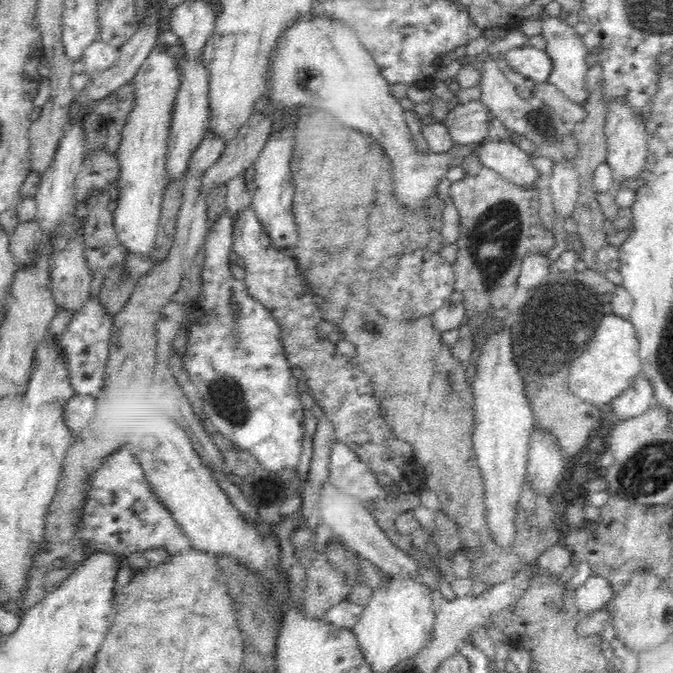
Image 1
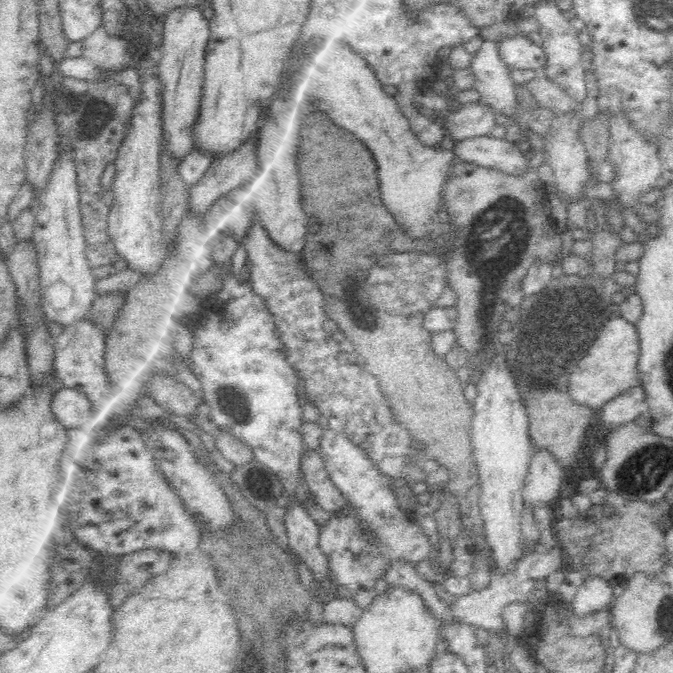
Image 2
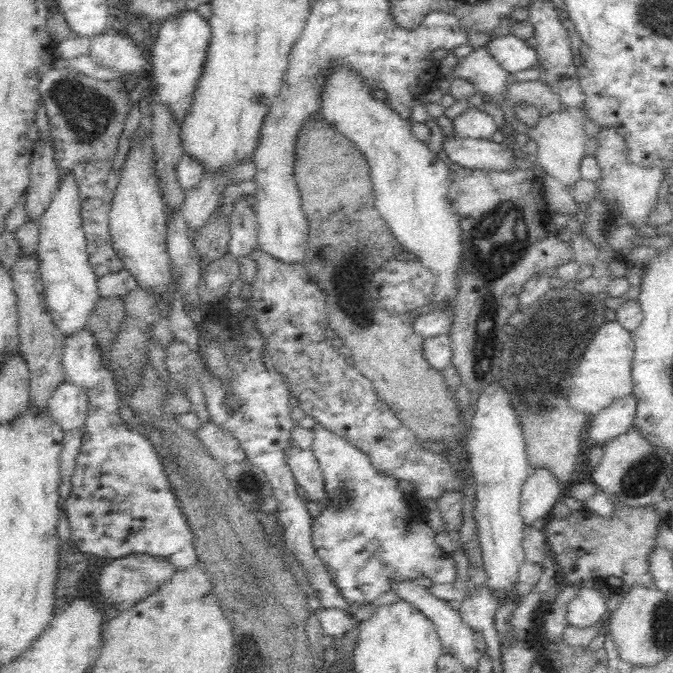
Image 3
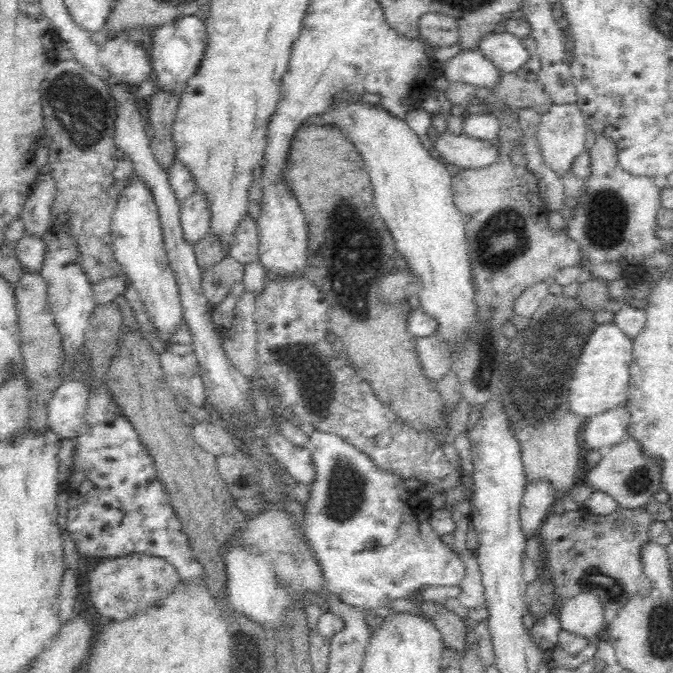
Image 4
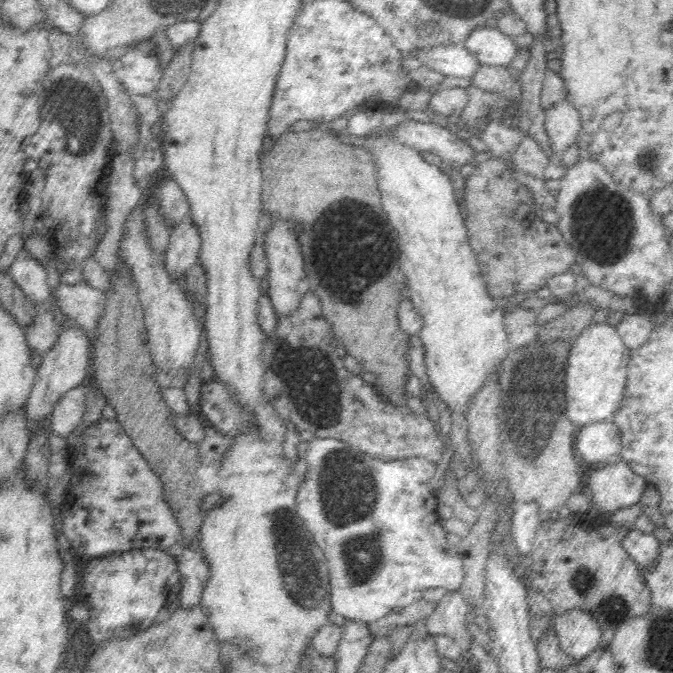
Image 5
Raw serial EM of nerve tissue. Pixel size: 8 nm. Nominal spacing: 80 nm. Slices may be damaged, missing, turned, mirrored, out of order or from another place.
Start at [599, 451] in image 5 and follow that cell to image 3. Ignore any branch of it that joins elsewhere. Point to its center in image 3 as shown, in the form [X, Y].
[616, 419]

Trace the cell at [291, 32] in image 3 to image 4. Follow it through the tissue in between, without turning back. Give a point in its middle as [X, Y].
[220, 128]

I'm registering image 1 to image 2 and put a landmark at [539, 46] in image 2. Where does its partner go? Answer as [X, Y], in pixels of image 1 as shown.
[538, 50]

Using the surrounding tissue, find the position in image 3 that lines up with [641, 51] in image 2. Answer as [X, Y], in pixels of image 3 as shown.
[639, 54]

